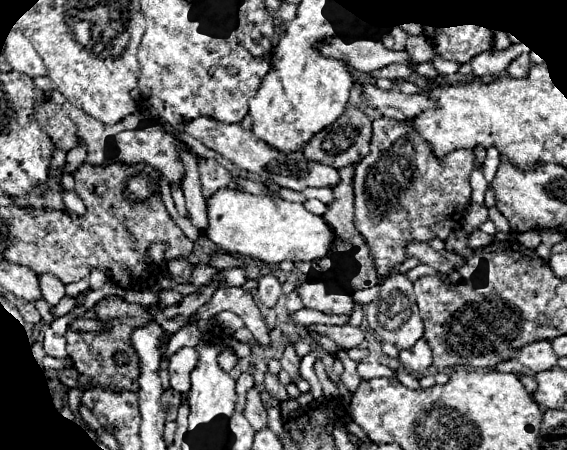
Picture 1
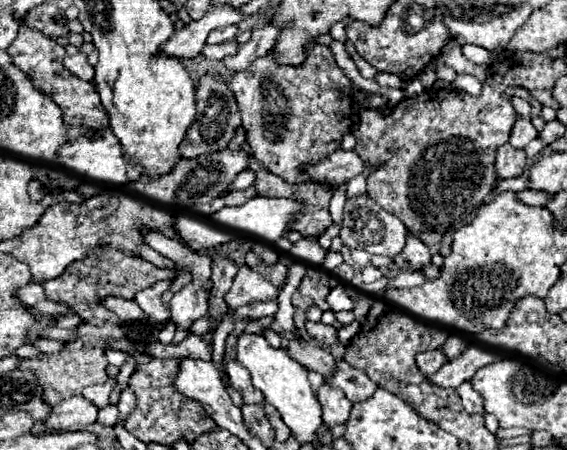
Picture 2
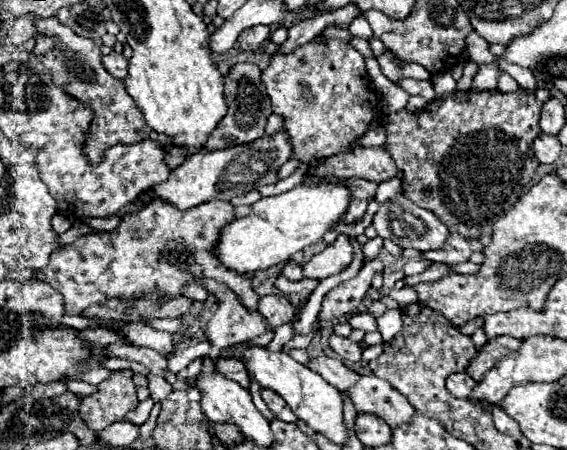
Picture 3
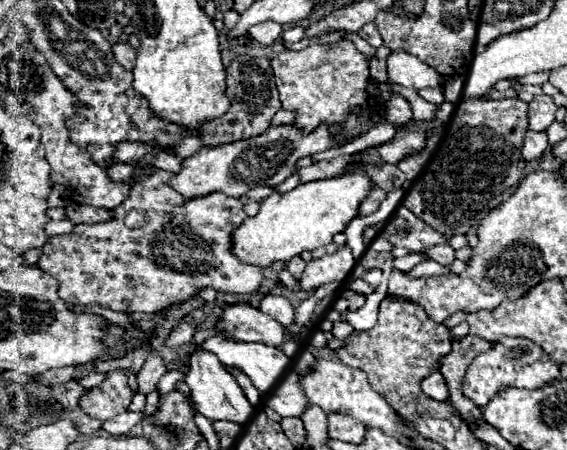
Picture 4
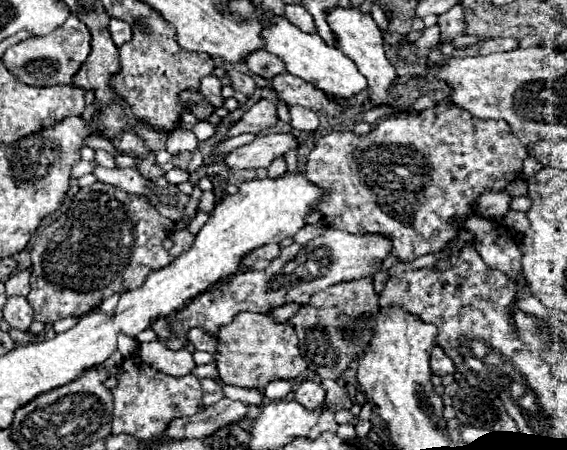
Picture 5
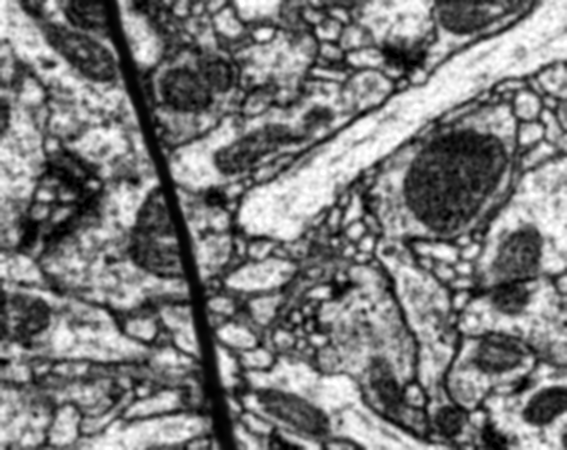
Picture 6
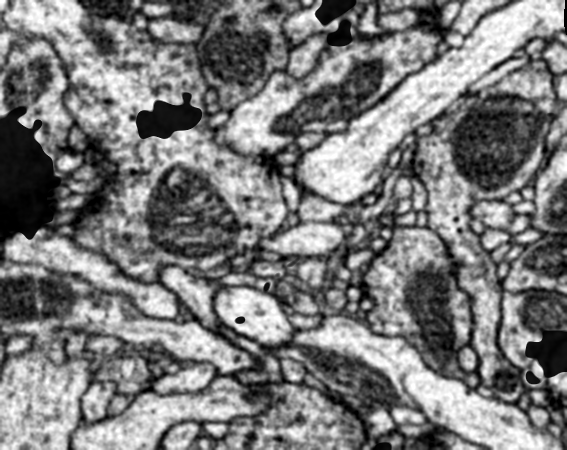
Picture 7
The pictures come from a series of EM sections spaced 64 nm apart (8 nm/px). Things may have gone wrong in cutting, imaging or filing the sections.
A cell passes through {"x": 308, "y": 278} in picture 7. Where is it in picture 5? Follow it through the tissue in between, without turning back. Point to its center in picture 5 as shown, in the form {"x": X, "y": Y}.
{"x": 263, "y": 114}

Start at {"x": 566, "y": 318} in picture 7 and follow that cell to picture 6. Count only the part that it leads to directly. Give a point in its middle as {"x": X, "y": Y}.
{"x": 480, "y": 364}

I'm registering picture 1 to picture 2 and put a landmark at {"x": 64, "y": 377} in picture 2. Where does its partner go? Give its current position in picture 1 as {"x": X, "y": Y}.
{"x": 44, "y": 251}

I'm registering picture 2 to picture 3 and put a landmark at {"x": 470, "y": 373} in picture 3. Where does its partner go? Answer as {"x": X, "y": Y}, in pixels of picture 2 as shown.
{"x": 439, "y": 353}

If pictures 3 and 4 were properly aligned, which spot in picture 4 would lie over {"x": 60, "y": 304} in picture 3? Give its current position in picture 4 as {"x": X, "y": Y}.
{"x": 55, "y": 292}

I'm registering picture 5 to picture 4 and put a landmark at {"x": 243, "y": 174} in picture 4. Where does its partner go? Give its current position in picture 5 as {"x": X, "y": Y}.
{"x": 332, "y": 249}

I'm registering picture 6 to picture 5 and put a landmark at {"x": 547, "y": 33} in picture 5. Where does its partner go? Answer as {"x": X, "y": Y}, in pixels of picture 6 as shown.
{"x": 13, "y": 383}

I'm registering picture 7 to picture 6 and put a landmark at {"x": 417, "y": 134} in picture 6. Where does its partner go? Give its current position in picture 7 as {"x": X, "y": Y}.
{"x": 457, "y": 97}

